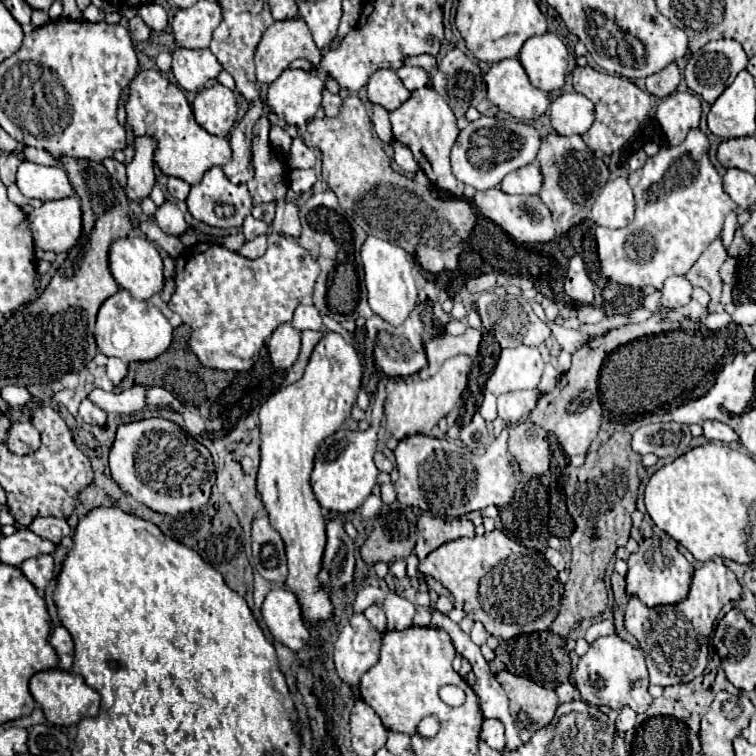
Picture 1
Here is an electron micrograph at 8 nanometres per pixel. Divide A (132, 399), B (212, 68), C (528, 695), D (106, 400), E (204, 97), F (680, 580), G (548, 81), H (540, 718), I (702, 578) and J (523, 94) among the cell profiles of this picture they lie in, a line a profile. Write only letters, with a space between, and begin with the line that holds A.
A D
B
C H
E
F
G
I
J

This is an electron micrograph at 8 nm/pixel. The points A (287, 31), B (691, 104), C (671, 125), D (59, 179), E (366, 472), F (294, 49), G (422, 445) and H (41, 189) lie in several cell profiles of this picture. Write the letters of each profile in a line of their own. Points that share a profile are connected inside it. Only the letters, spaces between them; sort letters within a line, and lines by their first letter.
A F
B C
D H
E
G

